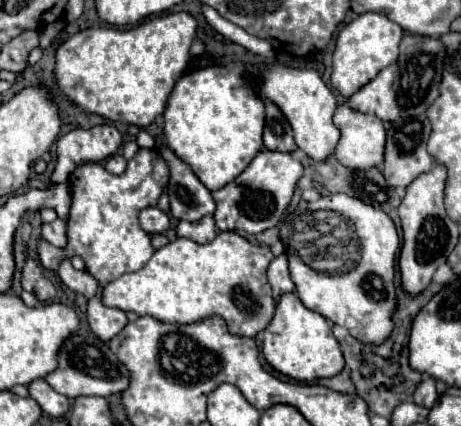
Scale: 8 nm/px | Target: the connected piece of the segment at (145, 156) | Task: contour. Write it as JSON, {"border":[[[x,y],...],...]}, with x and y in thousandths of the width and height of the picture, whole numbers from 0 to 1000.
{"border":[[[299,352],[278,380],[269,408],[252,413],[230,404],[208,380],[174,385],[148,418],[156,484],[143,516],[143,577],[113,577],[104,563],[82,563],[82,606],[100,634],[121,638],[130,615],[156,601],[174,601],[187,615],[187,634],[230,671],[273,638],[299,638],[334,596],[325,554],[304,535],[299,502],[321,484],[338,484],[356,437],[364,432],[364,390],[334,352]]]}

